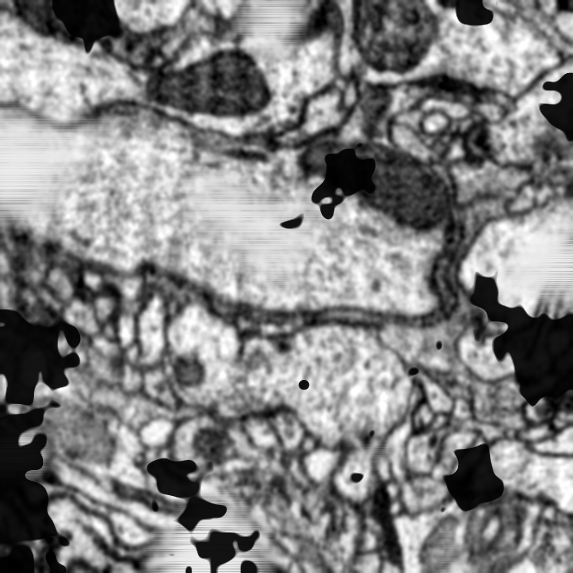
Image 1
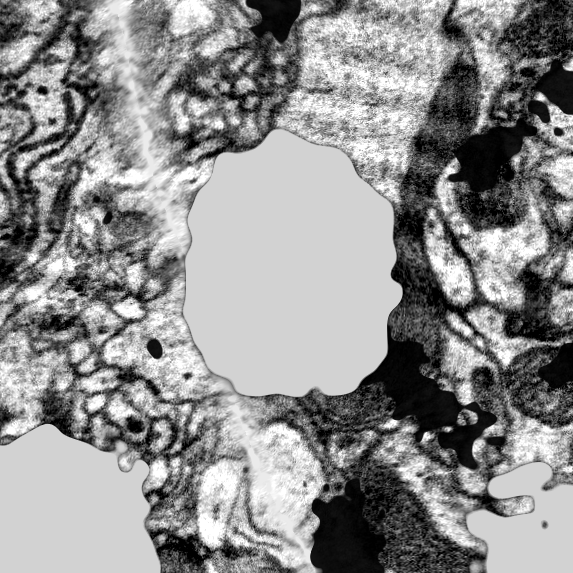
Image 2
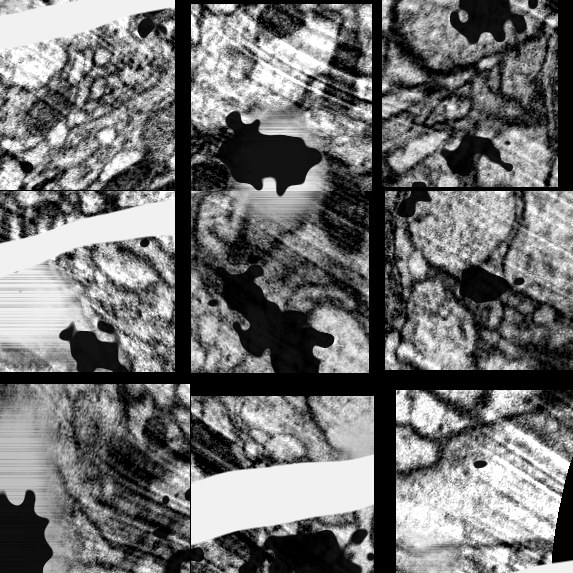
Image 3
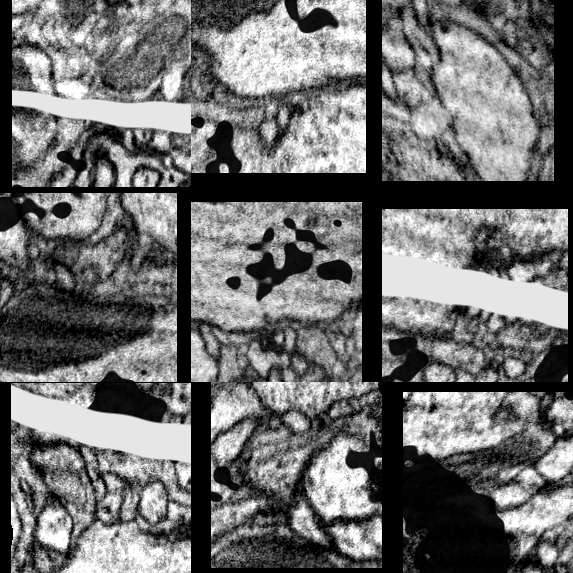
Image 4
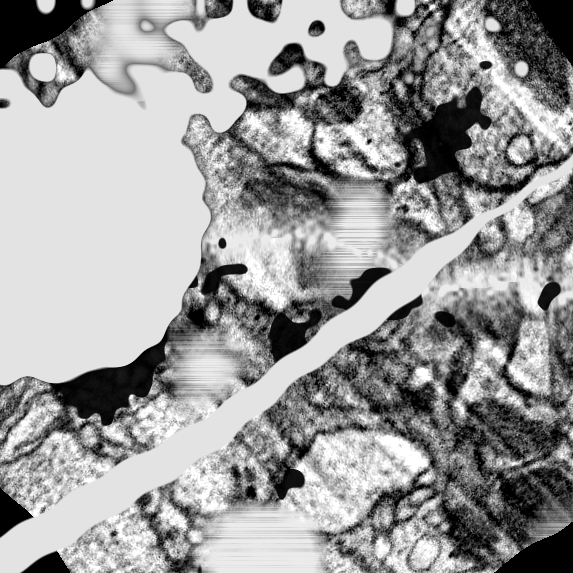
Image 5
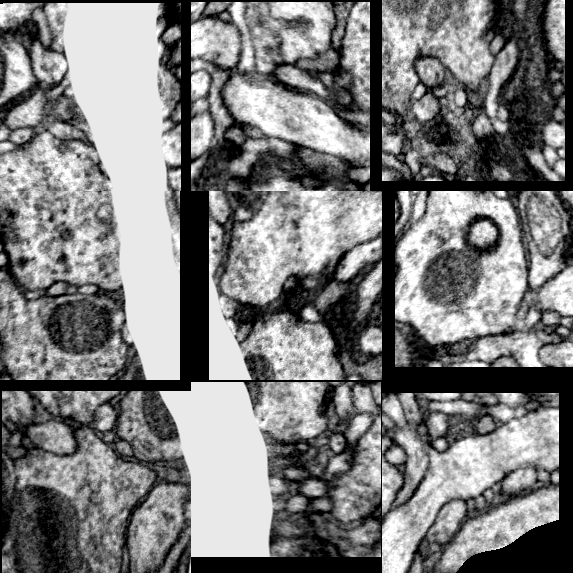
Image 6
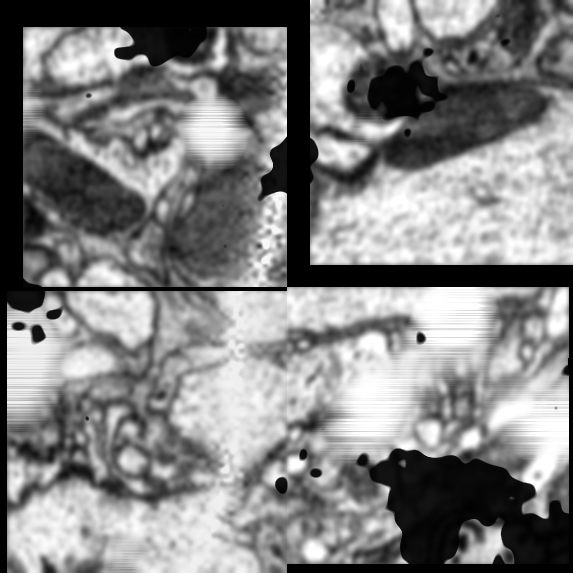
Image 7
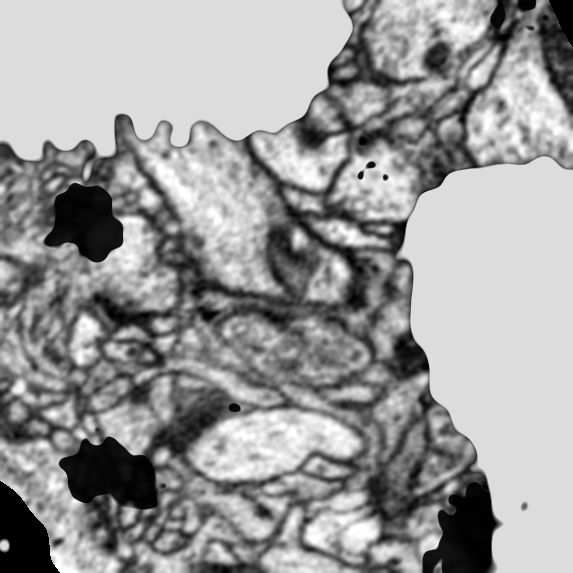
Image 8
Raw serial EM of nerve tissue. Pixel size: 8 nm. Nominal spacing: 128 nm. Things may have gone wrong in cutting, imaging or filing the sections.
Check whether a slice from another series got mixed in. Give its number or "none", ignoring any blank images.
6

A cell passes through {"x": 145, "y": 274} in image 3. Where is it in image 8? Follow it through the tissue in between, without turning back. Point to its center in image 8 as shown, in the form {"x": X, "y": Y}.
{"x": 128, "y": 352}

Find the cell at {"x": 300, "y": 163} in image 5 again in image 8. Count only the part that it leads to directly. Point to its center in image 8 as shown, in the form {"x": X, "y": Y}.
{"x": 281, "y": 145}

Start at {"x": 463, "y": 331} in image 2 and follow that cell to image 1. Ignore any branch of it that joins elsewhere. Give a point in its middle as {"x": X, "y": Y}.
{"x": 351, "y": 93}

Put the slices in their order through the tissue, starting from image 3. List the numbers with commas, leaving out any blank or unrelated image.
3, 8, 5, 4, 7, 2, 1

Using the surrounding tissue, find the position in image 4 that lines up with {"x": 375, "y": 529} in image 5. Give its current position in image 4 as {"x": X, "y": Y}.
{"x": 445, "y": 127}

